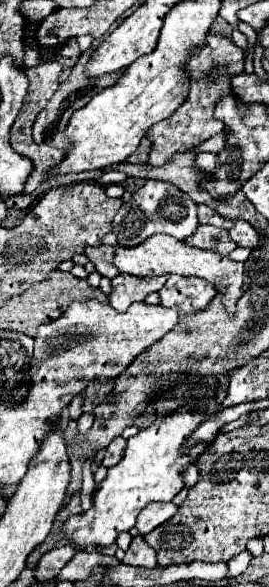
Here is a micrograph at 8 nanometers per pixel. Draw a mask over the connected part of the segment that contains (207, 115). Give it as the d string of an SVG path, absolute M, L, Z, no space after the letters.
M210 34L206 38L206 46L196 50L192 54L192 60L188 62L188 74L190 74L190 94L188 100L174 112L172 118L159 122L146 134L154 144L148 162L154 166L170 162L170 158L176 152L188 152L190 148L198 146L200 142L220 134L224 130L224 124L214 118L214 106L220 98L230 94L230 78L240 74L244 70L244 54L242 50L230 40L222 36Z

